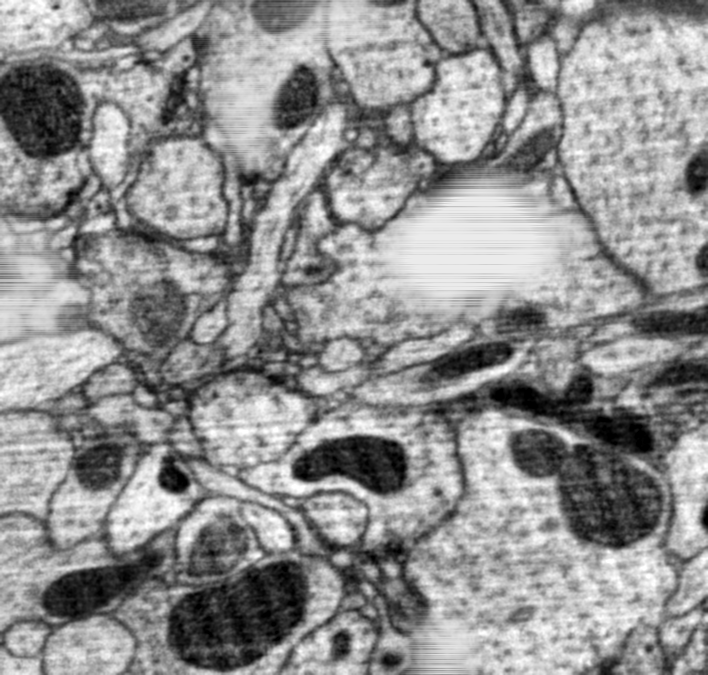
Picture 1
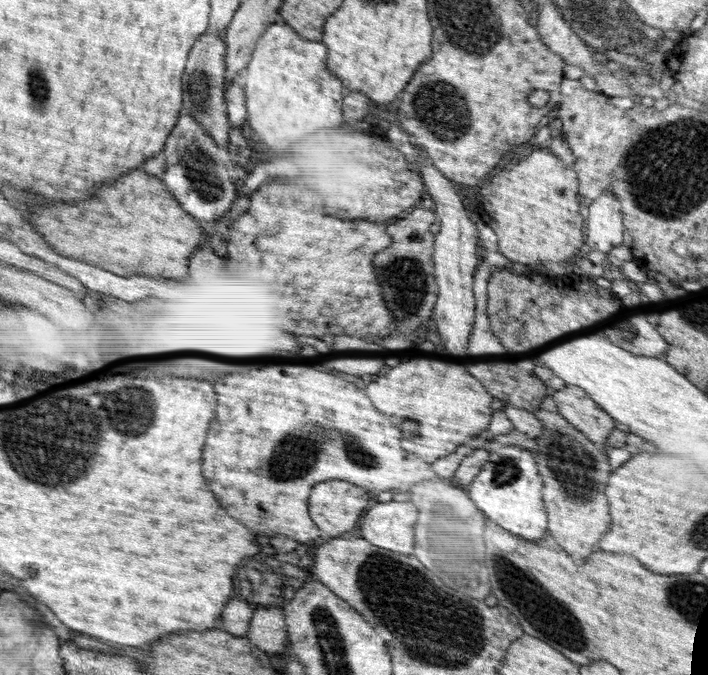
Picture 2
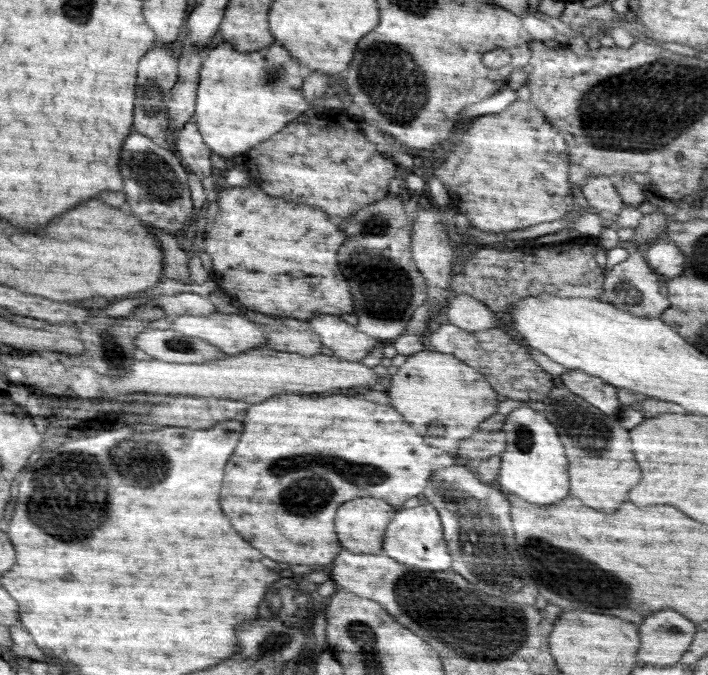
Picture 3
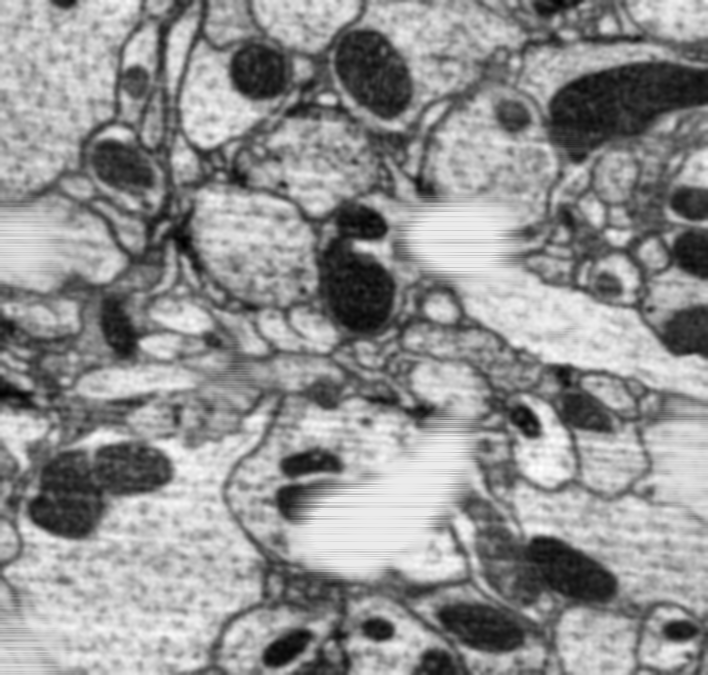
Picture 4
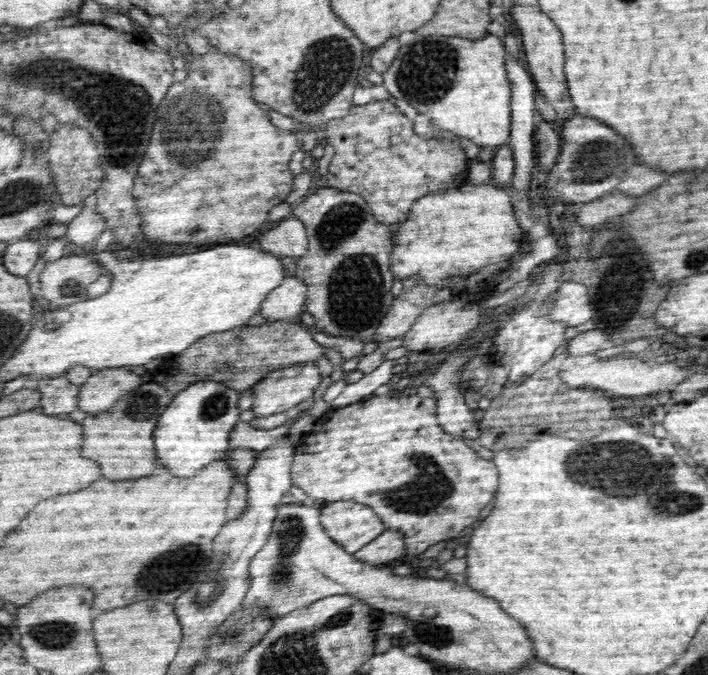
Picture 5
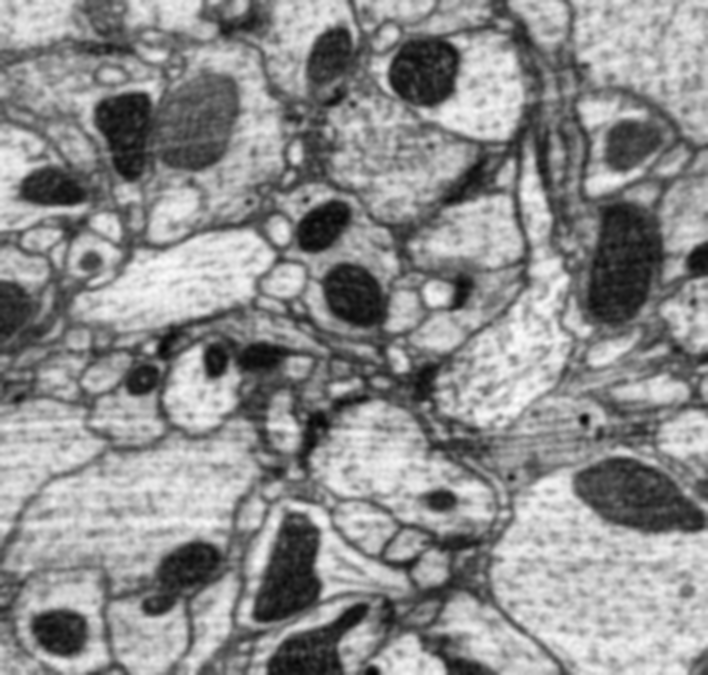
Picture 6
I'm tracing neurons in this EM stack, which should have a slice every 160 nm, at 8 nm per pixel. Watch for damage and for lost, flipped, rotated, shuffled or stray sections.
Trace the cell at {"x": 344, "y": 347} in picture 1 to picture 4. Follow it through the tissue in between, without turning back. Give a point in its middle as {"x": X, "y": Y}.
{"x": 310, "y": 323}

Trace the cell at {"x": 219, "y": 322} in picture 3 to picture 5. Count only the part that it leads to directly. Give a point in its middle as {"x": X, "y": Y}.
{"x": 570, "y": 307}

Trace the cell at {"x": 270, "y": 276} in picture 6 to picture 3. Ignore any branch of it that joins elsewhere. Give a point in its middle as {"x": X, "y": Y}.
{"x": 468, "y": 313}

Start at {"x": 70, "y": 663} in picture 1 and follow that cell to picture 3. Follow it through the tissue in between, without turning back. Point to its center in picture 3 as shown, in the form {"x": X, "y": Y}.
{"x": 599, "y": 650}

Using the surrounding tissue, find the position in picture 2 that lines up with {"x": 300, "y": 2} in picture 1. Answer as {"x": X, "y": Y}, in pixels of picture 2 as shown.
{"x": 462, "y": 32}

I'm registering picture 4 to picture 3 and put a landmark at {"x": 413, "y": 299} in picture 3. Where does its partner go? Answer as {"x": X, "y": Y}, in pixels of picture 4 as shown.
{"x": 399, "y": 298}

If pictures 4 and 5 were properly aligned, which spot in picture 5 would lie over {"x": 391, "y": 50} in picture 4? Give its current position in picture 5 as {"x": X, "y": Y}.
{"x": 301, "y": 62}

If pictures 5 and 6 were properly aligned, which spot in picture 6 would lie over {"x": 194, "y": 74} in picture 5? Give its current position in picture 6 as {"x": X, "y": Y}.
{"x": 195, "y": 75}

